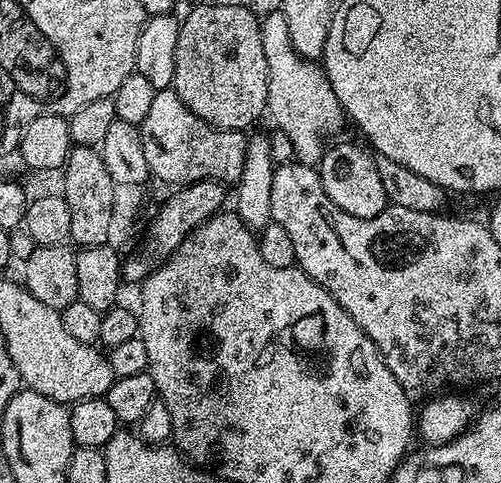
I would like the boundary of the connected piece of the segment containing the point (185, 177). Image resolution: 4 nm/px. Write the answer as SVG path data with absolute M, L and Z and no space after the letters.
M173 88L155 90L148 116L144 116L140 127L144 140L144 156L148 159L151 175L162 182L178 182L174 184L189 184L191 182L221 182L223 184L237 183L244 172L247 135L241 130L218 130L209 126L200 116L196 116L180 100Z

